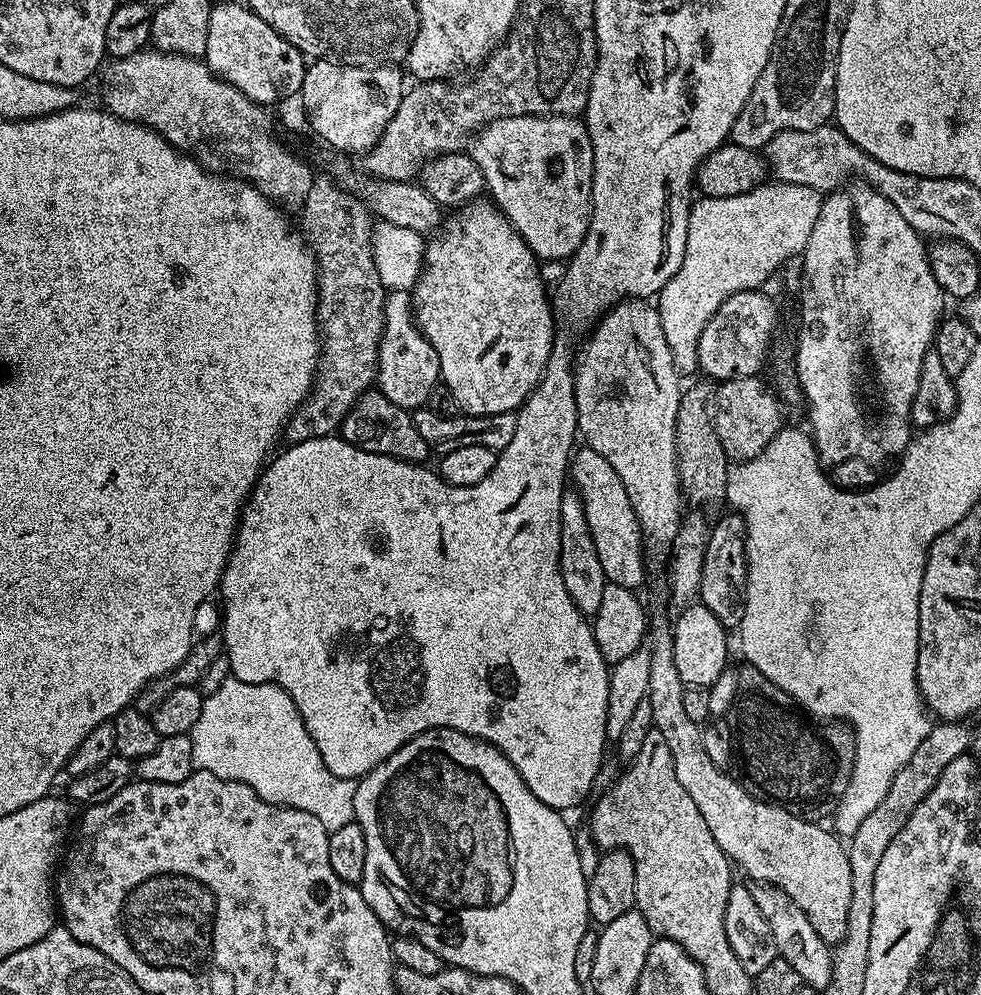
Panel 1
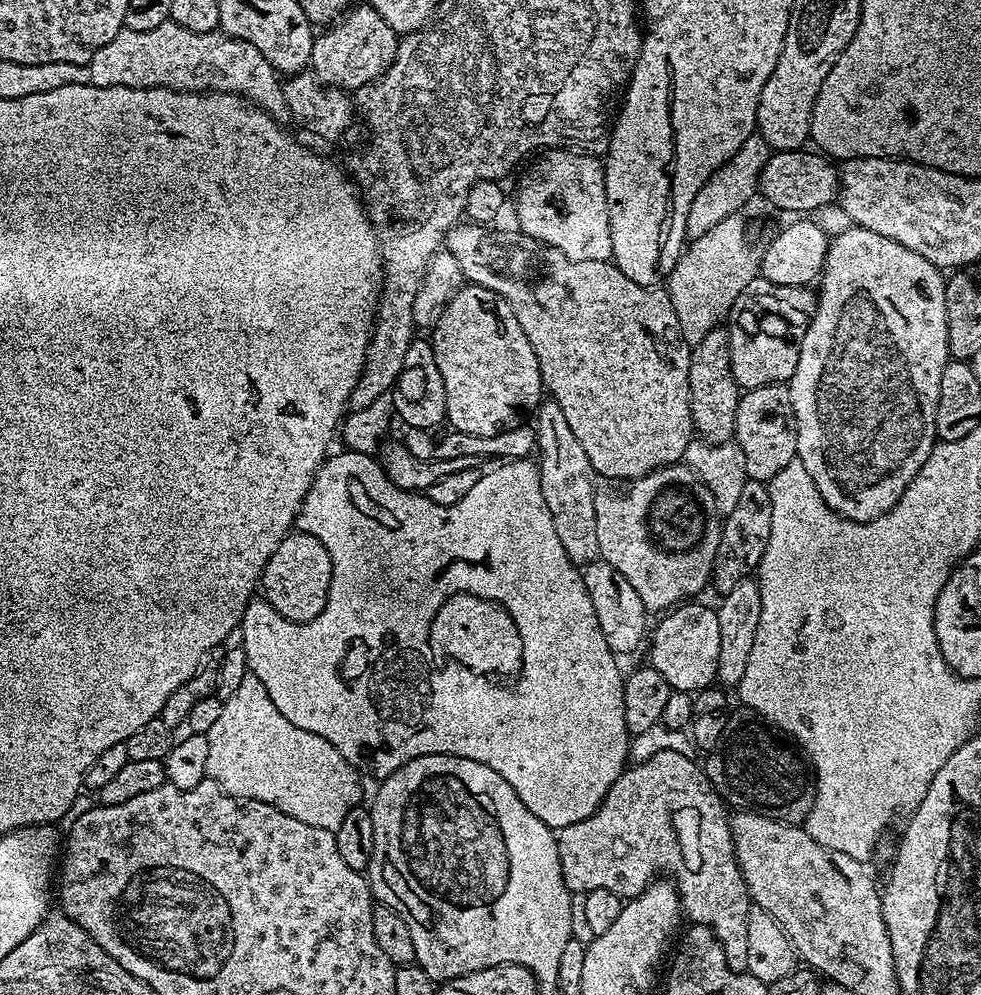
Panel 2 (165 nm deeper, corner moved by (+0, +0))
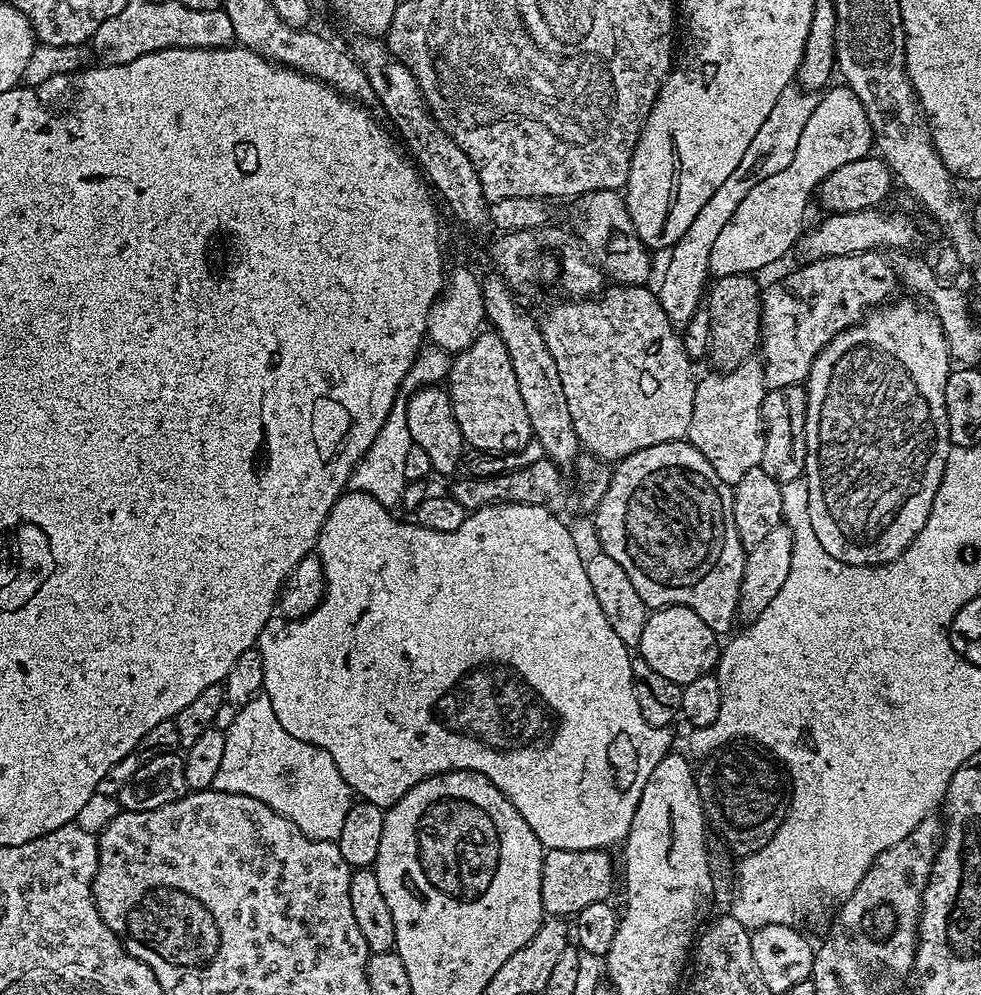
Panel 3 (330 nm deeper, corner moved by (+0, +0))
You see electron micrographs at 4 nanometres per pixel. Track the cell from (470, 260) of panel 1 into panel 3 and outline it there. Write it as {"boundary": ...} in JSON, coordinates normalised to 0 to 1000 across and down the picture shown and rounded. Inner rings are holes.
{"boundary":[[[490,333],[489,337],[483,340],[483,344],[475,348],[475,352],[460,359],[455,393],[461,405],[463,420],[467,424],[467,432],[471,432],[474,447],[478,451],[517,456],[532,452],[532,448],[536,448],[536,444],[543,441],[540,420],[536,420],[536,408],[532,408],[532,396],[528,396],[528,380],[524,380],[524,370],[520,368],[520,358],[509,334]]]}

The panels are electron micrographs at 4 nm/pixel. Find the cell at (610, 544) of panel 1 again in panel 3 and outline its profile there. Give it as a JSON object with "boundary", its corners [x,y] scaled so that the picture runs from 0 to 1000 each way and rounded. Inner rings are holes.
{"boundary":[[[700,441],[675,444],[631,463],[624,470],[622,488],[618,488],[618,496],[614,496],[606,518],[611,550],[638,573],[642,585],[646,585],[646,593],[650,593],[650,601],[654,601],[662,612],[688,607],[699,609],[707,613],[724,633],[732,637],[747,634],[746,626],[752,623],[750,614],[754,608],[760,552],[752,541],[752,529],[748,529],[746,490],[728,476],[728,468],[716,460],[706,446]]]}

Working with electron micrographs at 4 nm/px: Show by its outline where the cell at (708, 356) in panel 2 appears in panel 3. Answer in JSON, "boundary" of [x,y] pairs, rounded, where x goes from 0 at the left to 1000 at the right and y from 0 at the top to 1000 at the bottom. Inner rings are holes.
{"boundary":[[[740,275],[729,278],[720,293],[720,317],[724,324],[724,362],[736,374],[751,370],[766,361],[775,345],[775,298],[777,285],[767,275]]]}

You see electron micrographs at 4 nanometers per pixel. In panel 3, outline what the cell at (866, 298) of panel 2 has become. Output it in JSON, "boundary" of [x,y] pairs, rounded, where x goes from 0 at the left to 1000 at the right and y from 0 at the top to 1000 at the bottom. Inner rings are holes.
{"boundary":[[[913,302],[894,308],[882,317],[876,326],[853,336],[849,342],[830,360],[824,373],[822,383],[822,405],[820,408],[820,435],[822,436],[822,464],[820,465],[820,481],[824,483],[826,505],[826,529],[838,545],[838,553],[846,557],[846,561],[854,561],[859,567],[883,569],[884,567],[905,567],[914,563],[932,545],[932,541],[944,529],[944,521],[950,512],[952,496],[956,496],[956,488],[960,484],[960,476],[964,472],[966,455],[971,449],[964,420],[964,384],[966,375],[971,373],[972,366],[966,357],[964,336],[949,309],[930,302]]]}

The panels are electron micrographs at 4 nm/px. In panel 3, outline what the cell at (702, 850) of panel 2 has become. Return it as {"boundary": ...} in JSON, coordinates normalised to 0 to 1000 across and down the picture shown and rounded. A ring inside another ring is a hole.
{"boundary":[[[560,852],[552,866],[552,911],[563,923],[583,923],[597,911],[623,902],[624,864],[615,852],[569,854]]]}

